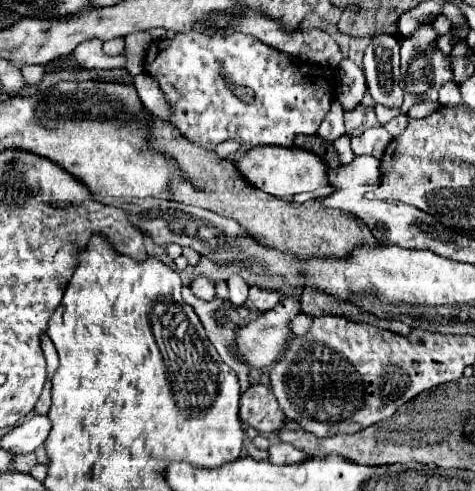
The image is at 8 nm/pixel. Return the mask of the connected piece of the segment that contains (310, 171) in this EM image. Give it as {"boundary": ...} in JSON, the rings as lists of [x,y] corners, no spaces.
{"boundary":[[[276,145],[254,147],[236,163],[236,167],[254,187],[274,197],[294,197],[296,193],[310,193],[328,185],[326,161],[320,155],[300,147],[292,147],[292,149],[284,149]]]}

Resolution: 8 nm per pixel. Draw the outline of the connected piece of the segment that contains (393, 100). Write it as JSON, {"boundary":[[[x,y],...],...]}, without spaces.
{"boundary":[[[376,35],[364,53],[364,77],[370,95],[384,107],[402,105],[400,81],[400,45],[396,35]]]}

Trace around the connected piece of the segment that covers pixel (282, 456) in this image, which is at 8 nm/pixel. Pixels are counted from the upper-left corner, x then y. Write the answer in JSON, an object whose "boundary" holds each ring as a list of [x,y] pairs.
{"boundary":[[[274,441],[268,449],[270,453],[270,461],[276,463],[276,465],[294,465],[294,463],[300,463],[304,459],[308,459],[308,455],[304,451],[298,451],[294,445],[288,445],[288,443],[278,443]]]}

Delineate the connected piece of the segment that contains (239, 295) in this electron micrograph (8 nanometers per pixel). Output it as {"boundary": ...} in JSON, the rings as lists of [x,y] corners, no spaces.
{"boundary":[[[232,275],[228,279],[228,291],[230,291],[230,299],[234,299],[234,303],[238,307],[242,307],[244,301],[246,301],[246,297],[248,297],[248,285],[246,285],[246,281],[240,275]]]}

